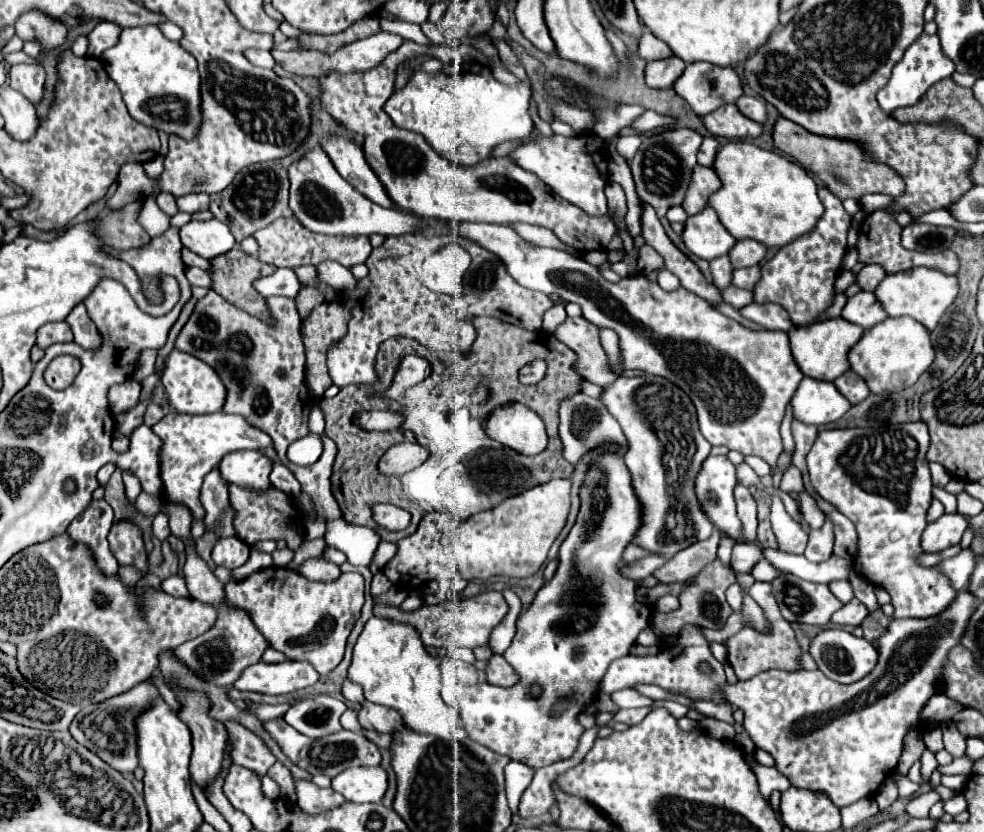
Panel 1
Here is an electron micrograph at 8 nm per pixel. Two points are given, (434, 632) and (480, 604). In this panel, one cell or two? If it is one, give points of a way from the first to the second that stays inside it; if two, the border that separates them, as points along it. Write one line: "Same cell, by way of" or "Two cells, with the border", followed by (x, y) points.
Same cell, by way of (457, 617)

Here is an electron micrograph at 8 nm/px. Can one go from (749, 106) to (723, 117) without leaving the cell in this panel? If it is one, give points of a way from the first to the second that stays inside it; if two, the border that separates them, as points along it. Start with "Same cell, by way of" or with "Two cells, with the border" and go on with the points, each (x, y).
Two cells, with the border (736, 103), (736, 106), (738, 106), (739, 111), (742, 114), (744, 114), (744, 116), (750, 117), (750, 120), (762, 124)

